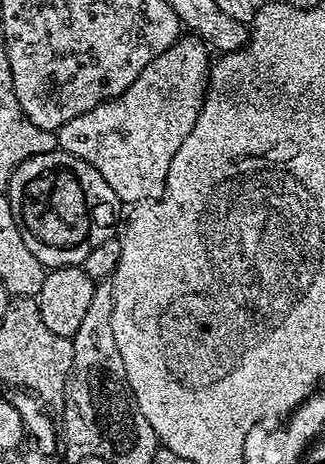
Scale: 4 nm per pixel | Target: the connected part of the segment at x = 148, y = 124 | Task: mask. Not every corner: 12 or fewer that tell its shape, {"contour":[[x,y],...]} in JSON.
{"contour":[[182,36],[57,130],[123,204],[166,190],[212,65]]}

